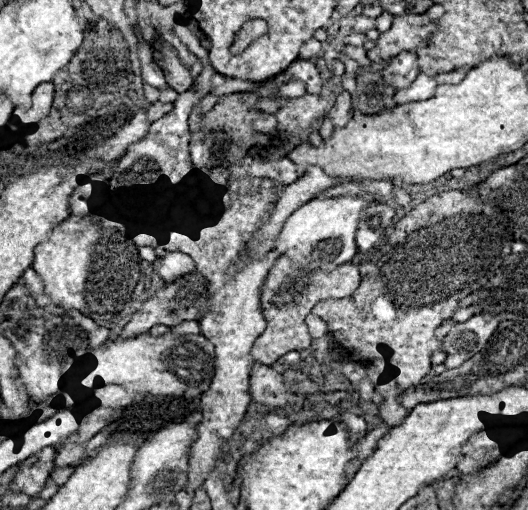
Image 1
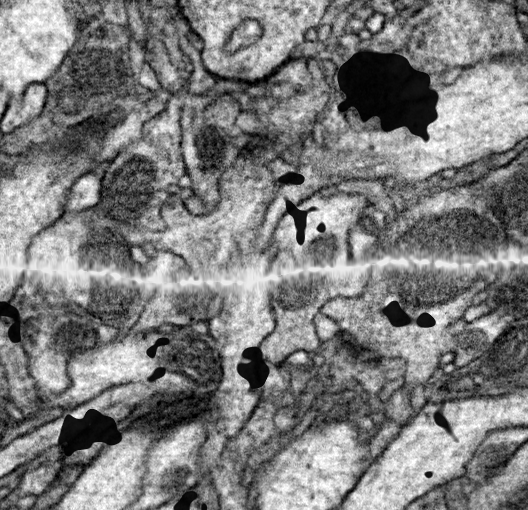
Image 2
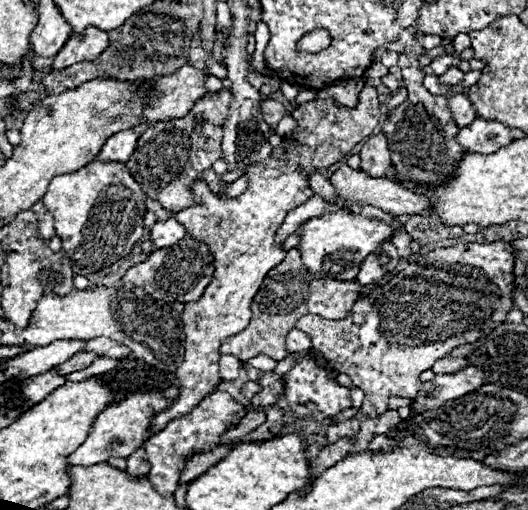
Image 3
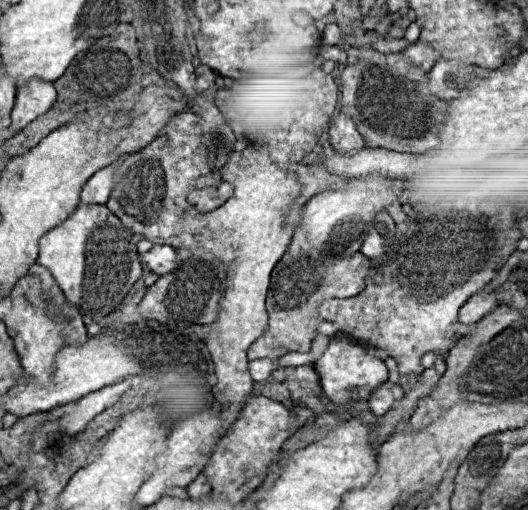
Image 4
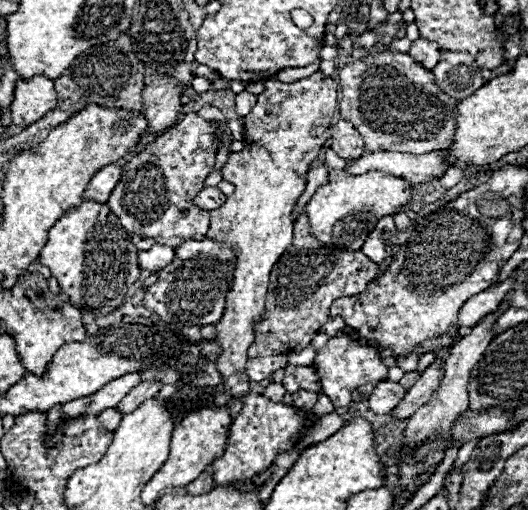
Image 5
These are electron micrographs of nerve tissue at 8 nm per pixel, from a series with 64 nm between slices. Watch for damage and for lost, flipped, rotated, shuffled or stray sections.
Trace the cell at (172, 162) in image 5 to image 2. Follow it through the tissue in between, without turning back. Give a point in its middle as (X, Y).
(136, 184)

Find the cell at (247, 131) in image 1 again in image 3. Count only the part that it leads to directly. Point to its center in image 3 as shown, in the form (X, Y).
(272, 112)

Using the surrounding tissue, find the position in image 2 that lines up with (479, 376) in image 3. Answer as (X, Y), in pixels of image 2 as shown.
(512, 313)

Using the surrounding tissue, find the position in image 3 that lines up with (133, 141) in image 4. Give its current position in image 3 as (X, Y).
(169, 110)

